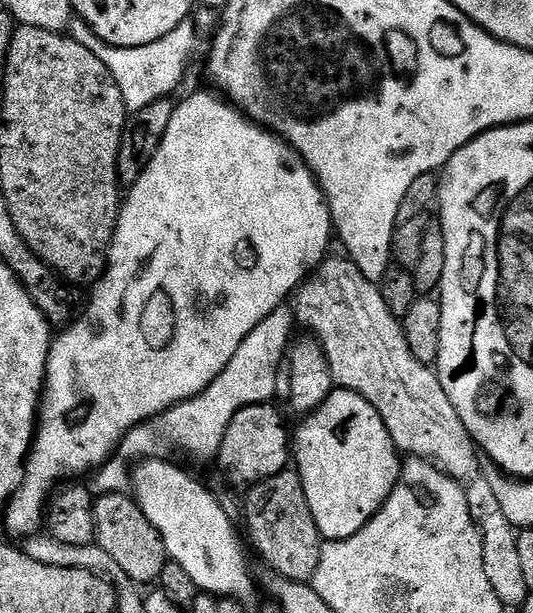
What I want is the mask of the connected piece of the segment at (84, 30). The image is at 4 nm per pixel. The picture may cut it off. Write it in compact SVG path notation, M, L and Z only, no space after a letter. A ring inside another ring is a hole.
M81 20L72 21L69 31L71 37L77 40L77 44L85 44L105 68L117 80L117 88L121 88L121 96L125 100L128 111L134 112L141 108L149 108L162 98L171 98L174 90L183 82L183 77L187 74L187 65L191 62L191 57L195 54L195 26L194 21L183 22L173 32L166 34L161 40L153 44L145 44L137 48L117 48L107 46L105 40L101 40Z

